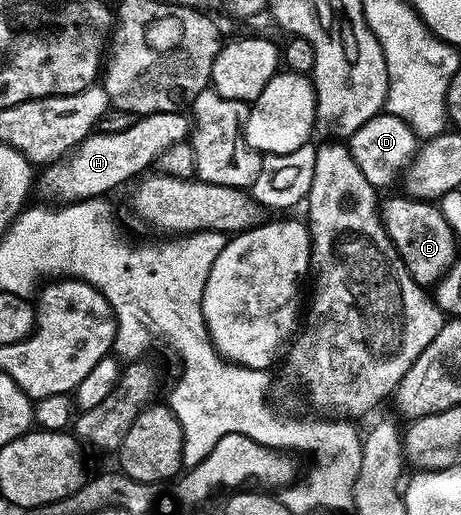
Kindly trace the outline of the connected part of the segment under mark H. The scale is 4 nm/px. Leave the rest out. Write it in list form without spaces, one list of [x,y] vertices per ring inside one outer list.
[[[183,111],[155,112],[131,121],[117,132],[100,132],[87,136],[77,144],[67,156],[47,165],[38,176],[38,190],[45,196],[45,201],[57,205],[75,204],[78,200],[94,200],[107,197],[111,188],[124,184],[127,180],[135,181],[141,174],[147,173],[148,167],[155,165],[161,153],[172,144],[187,141],[190,136],[190,120]]]

